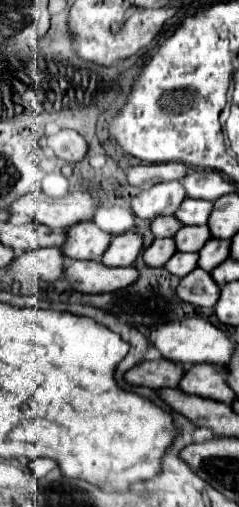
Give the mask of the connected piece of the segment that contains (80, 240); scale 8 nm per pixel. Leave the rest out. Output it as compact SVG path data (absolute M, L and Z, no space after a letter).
M77 224L67 232L67 242L61 248L65 256L75 260L101 260L103 252L109 248L111 234L103 232L97 224Z

